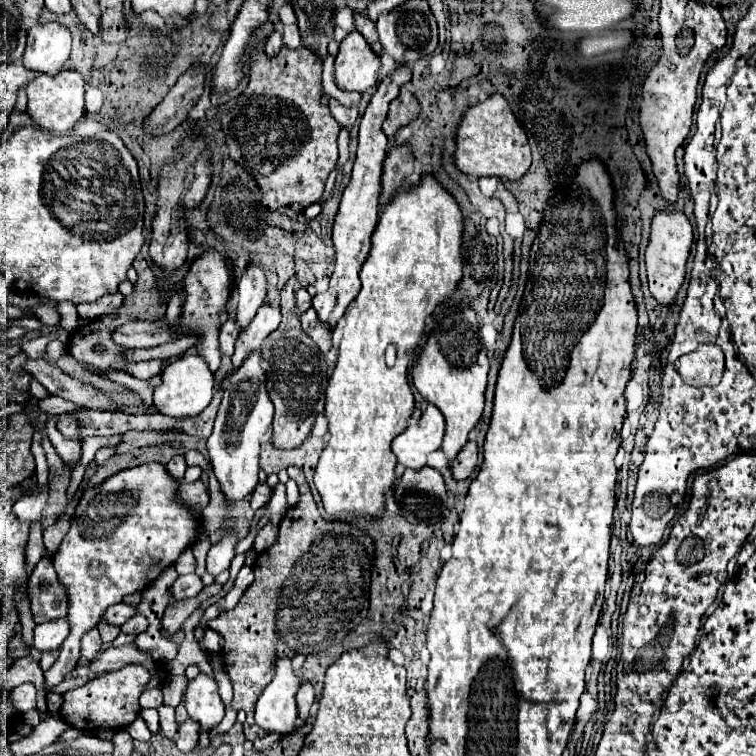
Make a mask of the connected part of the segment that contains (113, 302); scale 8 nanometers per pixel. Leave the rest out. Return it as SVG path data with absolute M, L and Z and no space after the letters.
M109 293L109 295L99 297L97 301L79 303L77 311L79 311L79 317L83 317L87 321L93 321L93 319L99 319L99 317L107 315L111 309L117 309L121 303L123 303L123 295L121 293Z

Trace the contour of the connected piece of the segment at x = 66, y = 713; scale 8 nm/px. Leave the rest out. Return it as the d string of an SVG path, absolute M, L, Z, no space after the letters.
M127 665L121 671L105 673L87 685L63 695L61 719L77 729L125 729L141 713L139 695L147 687L151 673L143 665Z

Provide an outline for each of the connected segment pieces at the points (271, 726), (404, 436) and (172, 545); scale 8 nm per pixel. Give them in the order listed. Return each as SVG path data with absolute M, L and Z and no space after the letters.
M283 657L275 661L275 677L261 693L255 709L257 725L269 731L289 733L297 719L295 693L299 689L299 679L291 669L291 659Z
M429 403L417 423L411 423L391 443L399 463L409 469L421 469L427 463L427 455L441 447L445 435L445 419L441 411Z
M147 463L147 465L119 471L99 487L85 489L75 509L75 515L71 519L71 529L65 535L63 543L59 545L57 553L51 557L59 583L67 591L67 599L69 599L67 619L71 623L71 633L63 641L57 661L43 673L45 693L49 693L55 685L59 685L65 679L65 675L75 669L79 661L79 641L87 629L97 625L105 609L121 603L125 595L147 589L149 583L155 581L167 567L171 567L171 563L181 555L181 551L187 549L195 541L195 537L201 533L201 521L193 519L191 511L185 505L179 505L173 501L177 487L179 483L167 477L165 465Z

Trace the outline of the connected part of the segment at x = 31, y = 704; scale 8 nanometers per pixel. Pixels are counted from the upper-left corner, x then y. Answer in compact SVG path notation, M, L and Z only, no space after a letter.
M21 683L21 685L17 685L13 689L11 697L13 697L15 709L19 713L27 713L27 711L35 709L35 705L37 705L37 689L35 689L33 683Z

